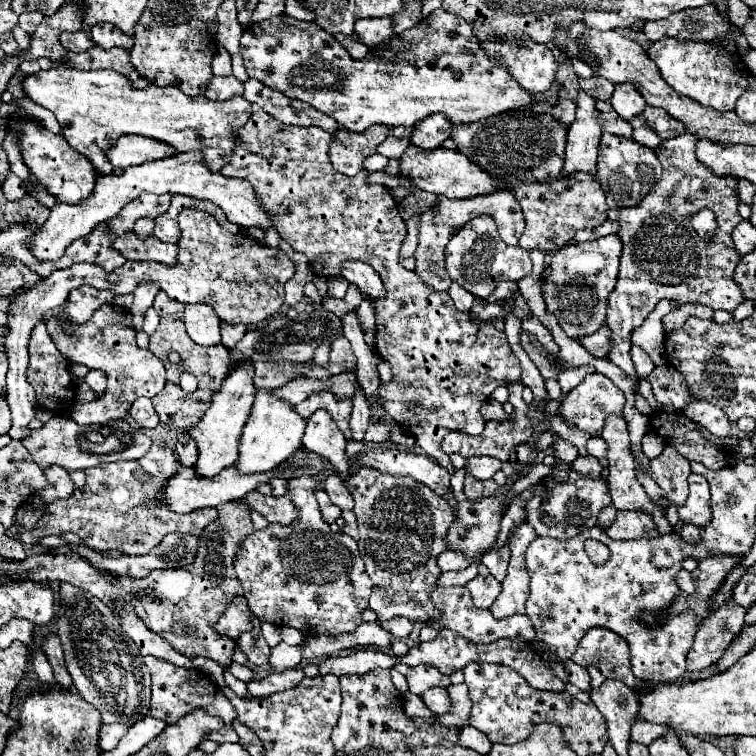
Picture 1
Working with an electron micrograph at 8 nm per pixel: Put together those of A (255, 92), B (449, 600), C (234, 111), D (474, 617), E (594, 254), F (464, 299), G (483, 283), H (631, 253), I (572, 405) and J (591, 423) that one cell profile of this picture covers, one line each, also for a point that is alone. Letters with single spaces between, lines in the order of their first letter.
A
B D
C
E
F
G
H
I J

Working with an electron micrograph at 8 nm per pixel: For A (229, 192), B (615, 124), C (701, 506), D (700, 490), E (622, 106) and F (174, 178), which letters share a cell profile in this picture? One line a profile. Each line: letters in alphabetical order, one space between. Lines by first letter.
A F
B
C D
E

